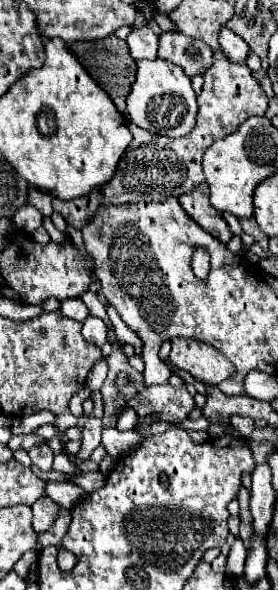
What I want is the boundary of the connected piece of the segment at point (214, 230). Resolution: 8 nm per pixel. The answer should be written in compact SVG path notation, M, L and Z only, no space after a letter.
M200 184L190 194L184 194L180 198L180 204L194 222L198 222L212 236L216 236L222 244L228 244L234 234L230 232L230 228L228 228L226 220L222 218L222 214L214 212L214 208L210 206L208 196L210 196L208 194L208 184Z

